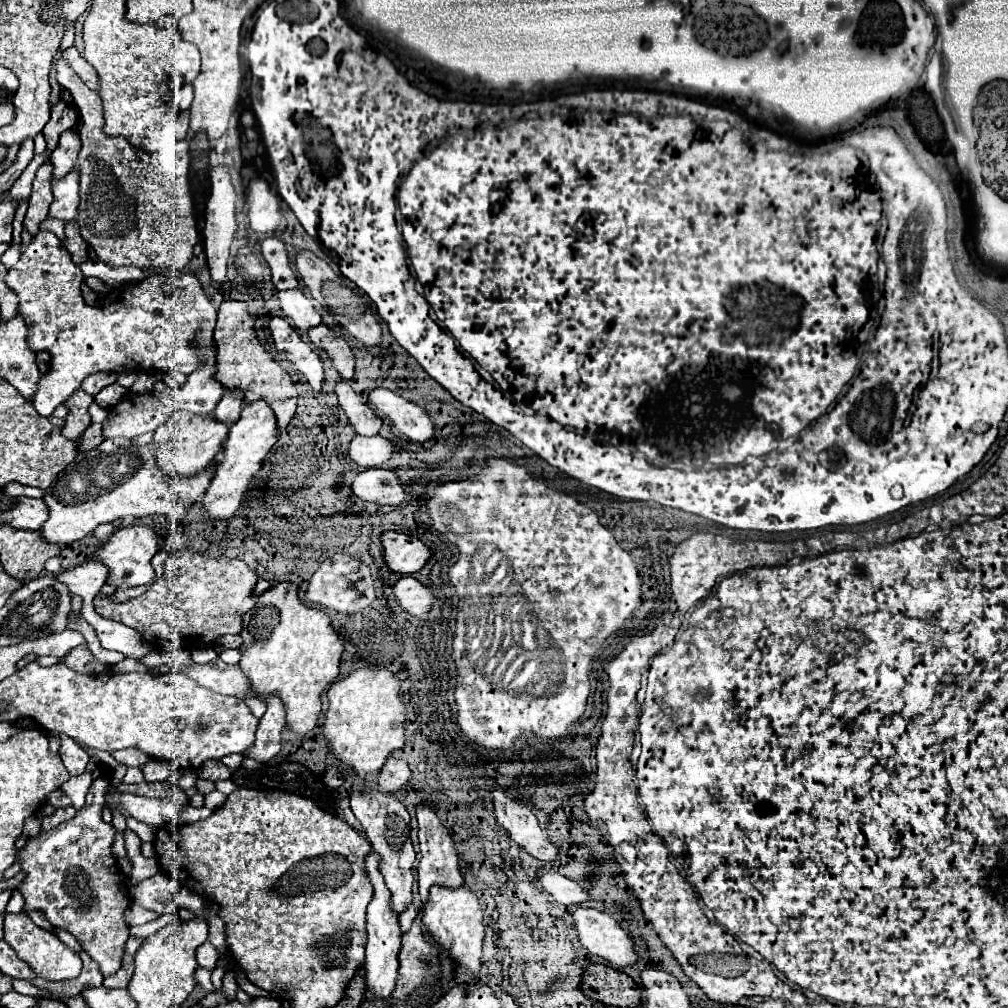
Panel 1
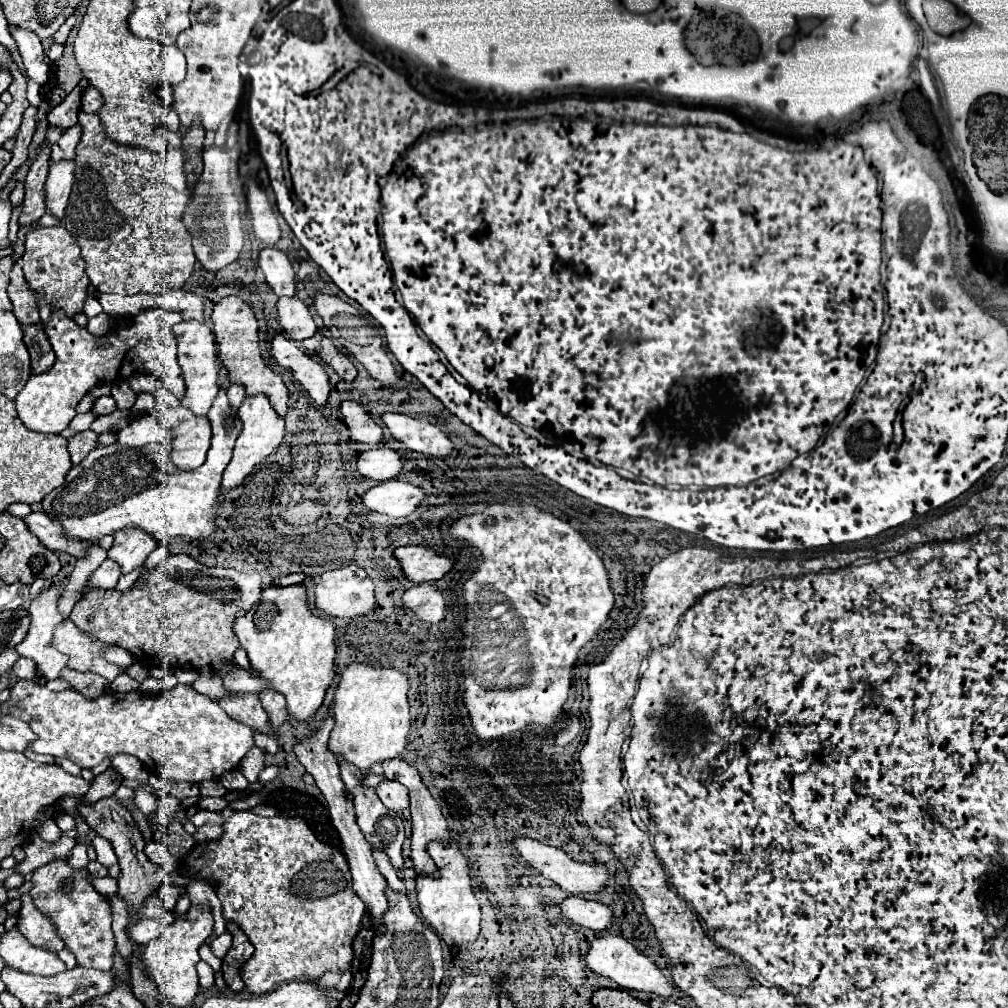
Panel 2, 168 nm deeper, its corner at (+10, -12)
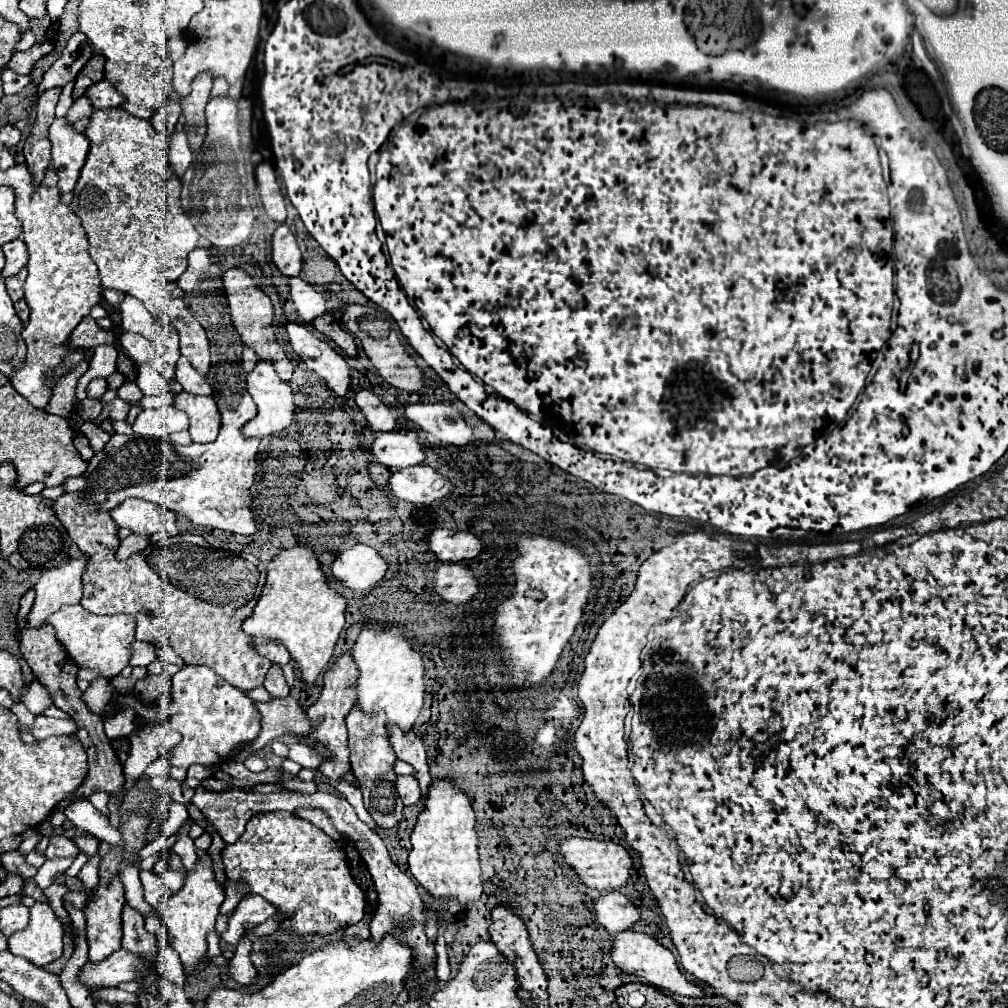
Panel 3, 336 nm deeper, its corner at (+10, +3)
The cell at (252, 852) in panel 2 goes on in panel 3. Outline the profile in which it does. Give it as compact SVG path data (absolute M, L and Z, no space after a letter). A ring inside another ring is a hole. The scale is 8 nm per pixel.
M293 813L255 815L239 841L227 845L221 855L231 881L247 883L253 895L265 897L291 917L283 923L285 931L329 935L365 915L365 895L349 871L343 849L327 833Z

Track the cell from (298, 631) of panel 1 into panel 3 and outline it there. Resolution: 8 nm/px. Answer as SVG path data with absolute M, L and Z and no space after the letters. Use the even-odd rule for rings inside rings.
M297 545L281 551L273 561L269 561L267 581L259 603L253 615L245 619L243 627L245 633L255 637L281 641L299 665L303 681L313 685L333 657L333 647L345 625L345 609L347 599L329 587L315 551Z

